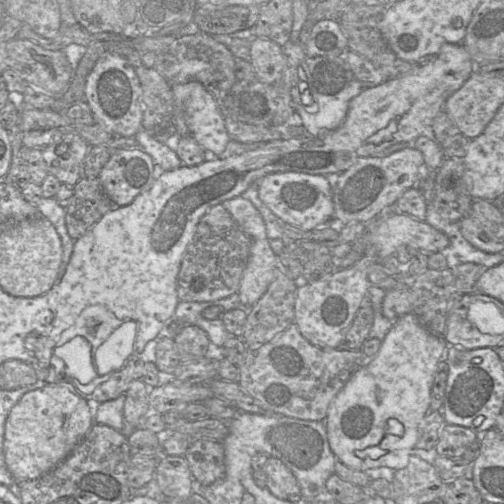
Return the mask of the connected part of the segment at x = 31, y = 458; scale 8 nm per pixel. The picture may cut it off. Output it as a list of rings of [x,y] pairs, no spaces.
[[[70,384],[46,385],[25,393],[8,415],[3,451],[8,470],[17,481],[35,480],[66,459],[94,424],[94,405],[82,398]]]

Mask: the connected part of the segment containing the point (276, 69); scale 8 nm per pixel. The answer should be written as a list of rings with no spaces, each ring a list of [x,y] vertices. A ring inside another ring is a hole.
[[[255,36],[250,42],[250,63],[256,79],[267,84],[279,81],[286,66],[282,47],[272,40]]]

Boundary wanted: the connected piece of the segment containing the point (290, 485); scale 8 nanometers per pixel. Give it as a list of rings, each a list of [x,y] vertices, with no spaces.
[[[269,457],[264,465],[267,476],[267,488],[278,499],[298,502],[301,496],[300,486],[292,471],[276,457]]]

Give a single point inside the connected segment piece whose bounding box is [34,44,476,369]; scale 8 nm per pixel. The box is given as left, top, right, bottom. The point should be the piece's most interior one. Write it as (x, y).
(125, 267)

